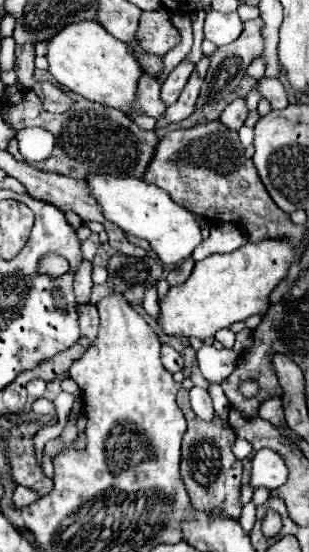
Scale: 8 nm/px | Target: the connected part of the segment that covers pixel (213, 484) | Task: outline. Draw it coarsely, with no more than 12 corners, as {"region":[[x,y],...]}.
{"region":[[185,388],[181,478],[193,506],[241,516],[235,432]]}

